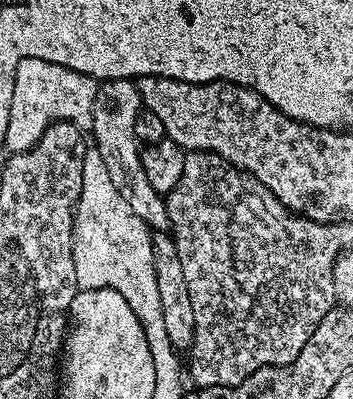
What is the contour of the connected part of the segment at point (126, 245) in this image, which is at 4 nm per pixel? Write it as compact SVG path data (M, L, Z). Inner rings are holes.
M93 147L87 148L86 154L84 155L80 195L78 196L78 205L74 209L72 259L76 263L76 283L79 289L111 289L112 291L120 291L120 295L124 295L124 300L127 301L128 307L132 307L132 311L136 311L136 319L140 319L140 327L144 327L144 335L148 339L148 347L151 345L166 345L169 339L167 330L164 328L163 308L160 307L159 288L156 287L156 268L153 266L152 230L150 226L142 222L140 215L136 215L136 211L132 211L132 207L128 207L128 203L124 200L124 195L120 195L120 191L116 191L115 185L112 184L112 174L108 172L108 166L104 163L104 158L100 156L98 149Z

